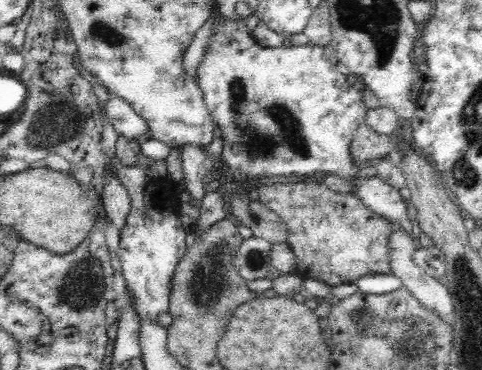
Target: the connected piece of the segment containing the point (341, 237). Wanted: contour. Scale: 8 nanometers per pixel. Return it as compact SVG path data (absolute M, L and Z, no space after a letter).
M308 180L304 183L280 183L264 185L257 189L259 202L278 214L287 227L287 244L297 259L297 275L305 279L316 279L329 286L356 284L360 277L374 274L390 274L388 263L388 235L390 224L366 207L354 193L334 193L323 183Z

